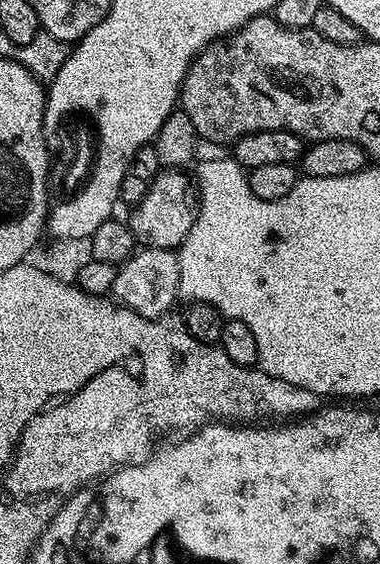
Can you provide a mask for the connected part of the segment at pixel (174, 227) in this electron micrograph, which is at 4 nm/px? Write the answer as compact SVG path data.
M163 169L155 176L144 197L138 203L132 204L130 211L133 212L127 216L127 222L134 240L141 247L172 251L180 248L187 233L191 233L191 225L195 225L201 201L196 182L190 176L188 179L185 173L181 169Z

